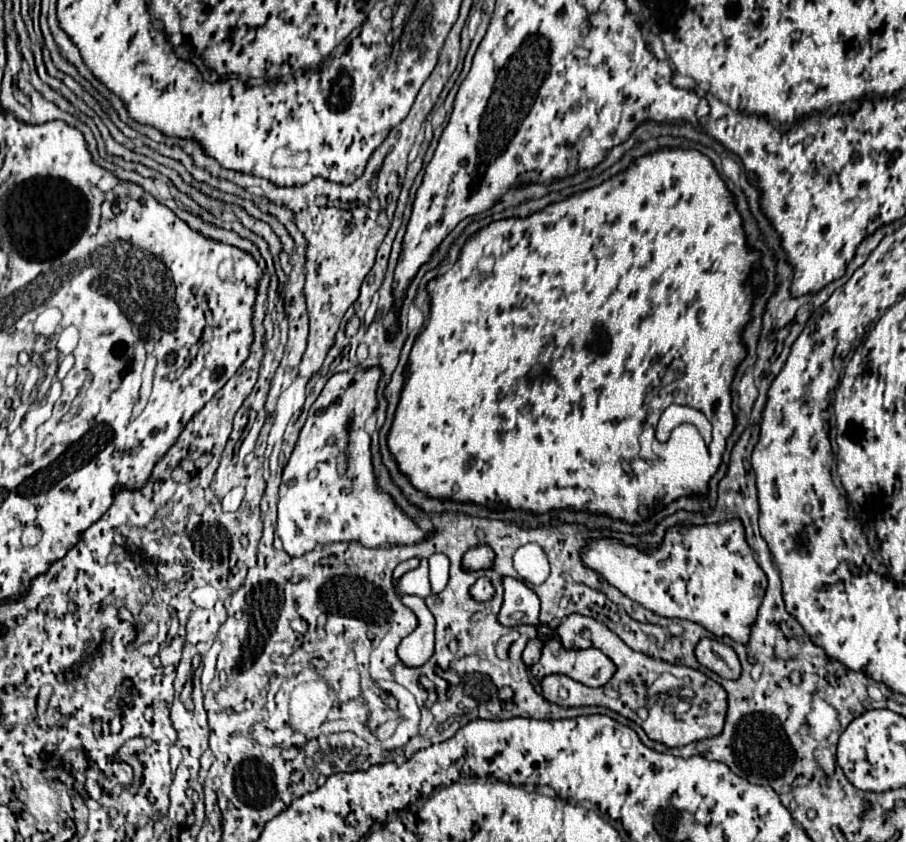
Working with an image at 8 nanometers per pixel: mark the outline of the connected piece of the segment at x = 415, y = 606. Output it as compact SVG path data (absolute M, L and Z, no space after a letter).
M405 595L405 597L401 597L401 601L403 601L403 605L407 605L409 609L415 611L415 615L419 617L419 627L402 639L397 647L397 655L407 667L421 667L433 655L435 621L433 621L433 615L429 615L429 609L425 607L425 601L421 597Z

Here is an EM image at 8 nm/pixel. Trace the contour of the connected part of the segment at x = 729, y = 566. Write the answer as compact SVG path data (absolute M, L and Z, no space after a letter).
M731 519L723 523L711 525L685 525L685 527L669 527L665 531L665 539L655 549L639 549L633 545L625 545L613 537L589 539L581 549L581 561L585 567L603 575L613 587L617 587L629 599L641 603L663 617L689 619L703 625L717 637L731 637L737 643L747 643L751 637L751 625L757 619L757 611L767 591L767 575L759 567L753 557L751 547L745 541L745 529L741 519Z

